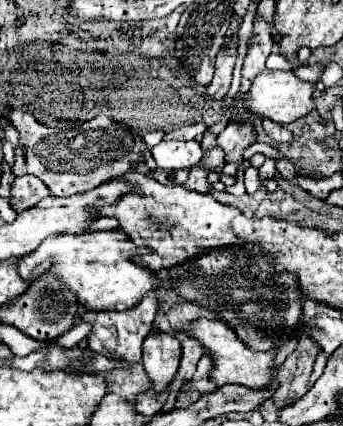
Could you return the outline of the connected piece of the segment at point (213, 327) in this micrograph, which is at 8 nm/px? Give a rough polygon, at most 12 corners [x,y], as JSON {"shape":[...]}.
{"shape":[[219,320],[189,322],[183,336],[213,358],[217,386],[265,388],[275,350],[255,352]]}

